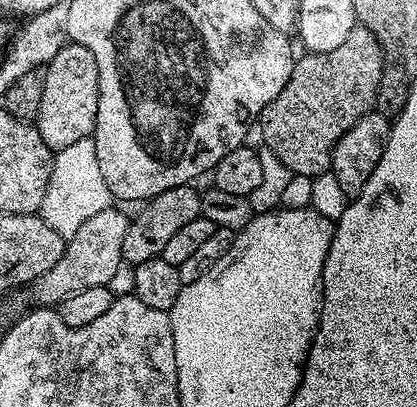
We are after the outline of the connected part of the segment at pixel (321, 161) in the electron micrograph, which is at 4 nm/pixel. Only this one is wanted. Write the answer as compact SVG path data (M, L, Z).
M355 25L352 33L337 49L329 53L309 53L295 58L292 77L288 77L288 85L276 93L276 97L262 111L260 128L265 150L276 153L284 165L288 165L291 175L303 175L309 179L327 174L330 171L330 158L334 152L336 141L360 121L369 111L375 110L376 89L382 80L382 50L376 37L368 28Z

